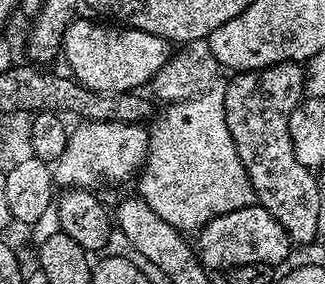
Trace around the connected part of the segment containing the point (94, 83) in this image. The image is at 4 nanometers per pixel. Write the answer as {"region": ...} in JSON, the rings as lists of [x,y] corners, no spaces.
{"region":[[[76,19],[69,23],[63,36],[61,57],[62,60],[67,60],[67,65],[71,68],[69,70],[70,76],[84,88],[101,93],[142,90],[157,75],[157,71],[161,71],[161,67],[173,52],[172,46],[165,39],[161,39],[149,31],[116,27],[111,23],[103,24],[107,25],[98,25],[95,21],[82,21],[82,19]]]}

